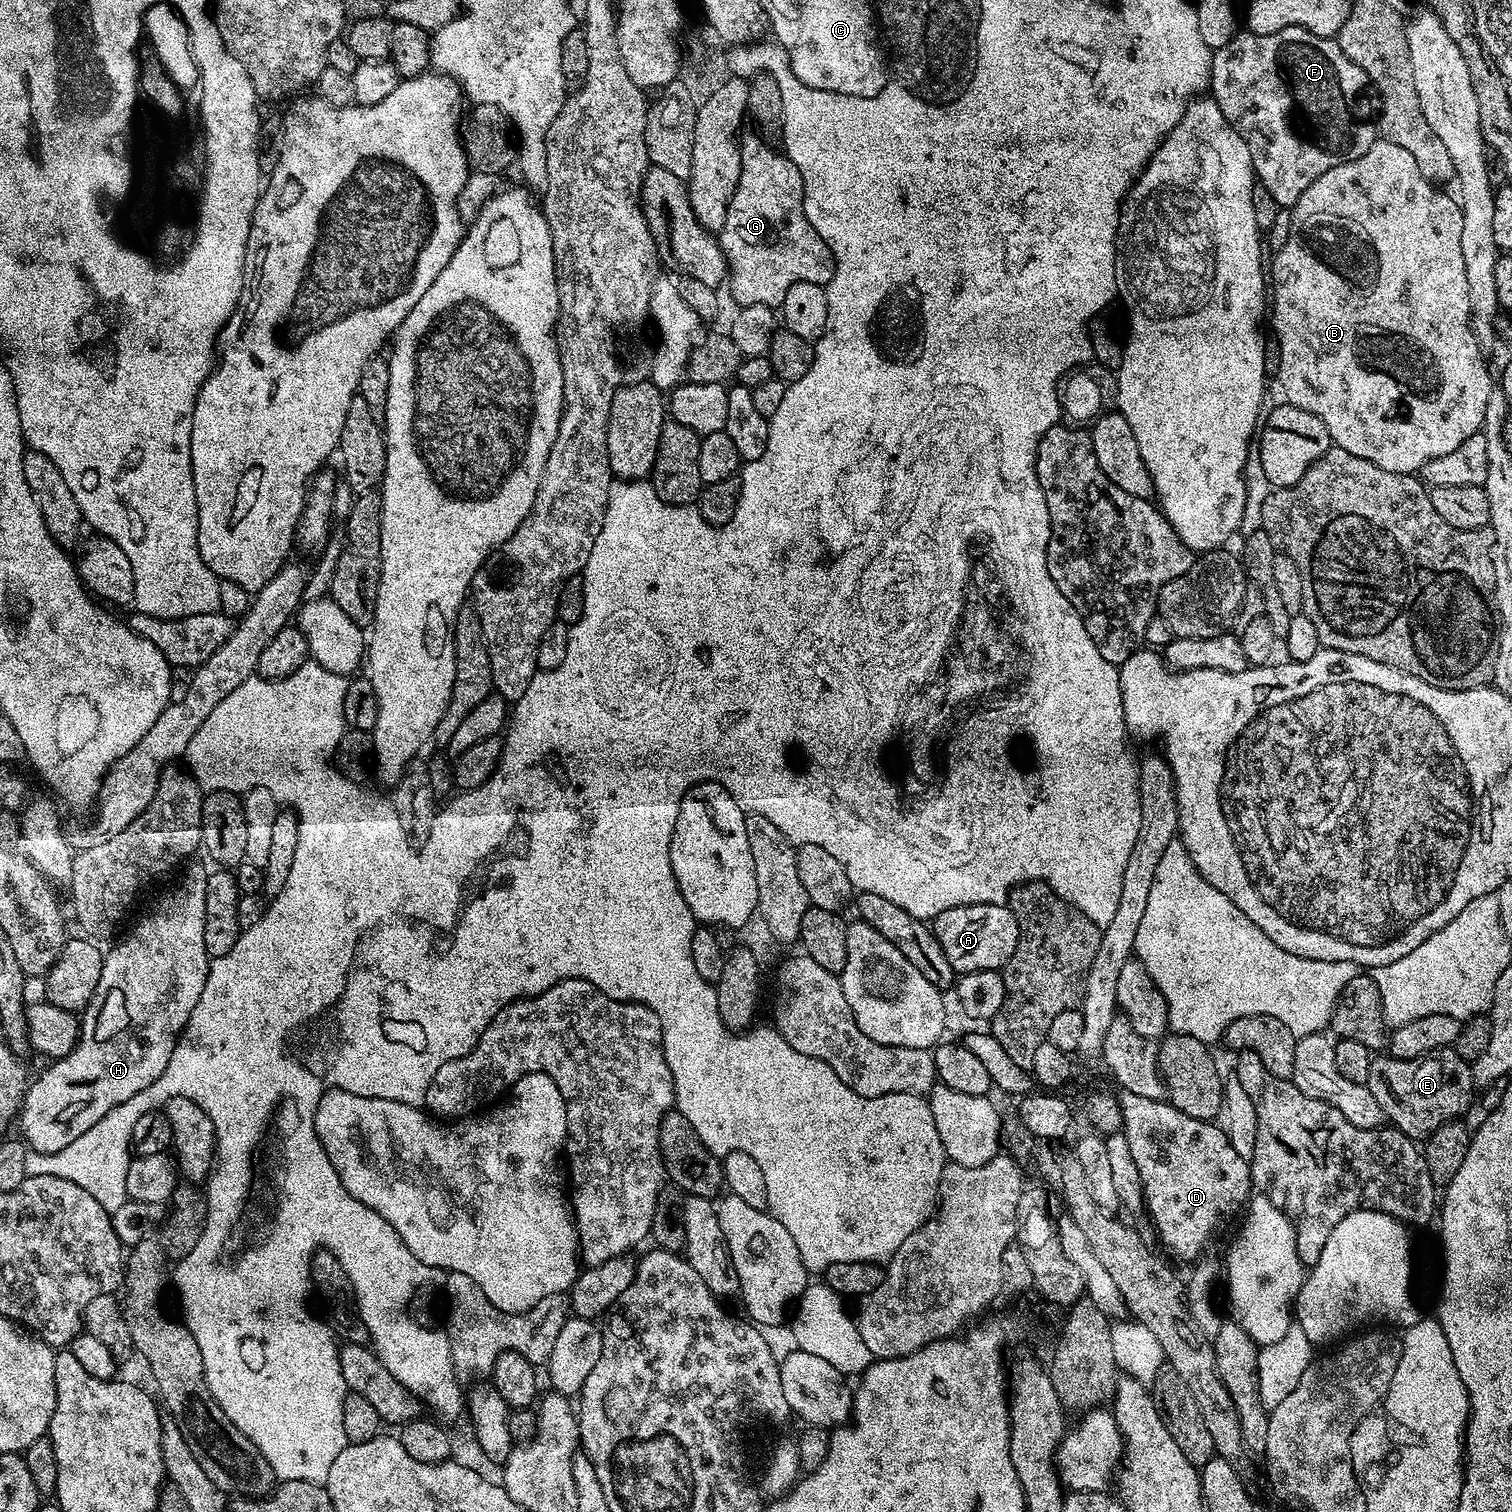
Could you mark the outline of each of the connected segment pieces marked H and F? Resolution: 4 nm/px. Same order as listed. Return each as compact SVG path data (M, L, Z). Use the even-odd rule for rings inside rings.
M190 869L185 874L184 881L181 882L180 889L177 892L170 893L149 916L142 917L140 924L133 926L132 933L117 948L107 949L104 952L102 978L94 990L94 998L90 998L87 1008L82 1013L82 1019L80 1020L80 1038L76 1041L75 1052L72 1052L69 1056L63 1056L60 1060L51 1061L47 1065L49 1068L37 1080L35 1077L29 1083L28 1090L24 1094L24 1103L21 1104L18 1113L18 1125L20 1124L21 1130L24 1131L24 1138L22 1137L23 1143L31 1151L56 1152L58 1149L64 1148L74 1138L86 1134L86 1130L90 1130L90 1126L94 1126L99 1122L114 1106L126 1102L126 1098L134 1098L134 1094L138 1094L138 1090L146 1090L146 1086L150 1086L150 1082L157 1080L162 1074L162 1070L166 1070L166 1062L170 1062L170 1054L174 1050L176 1041L180 1033L184 1031L184 1027L194 1010L194 1006L198 1006L198 998L202 994L202 986L206 986L206 978L208 977L210 957L204 945L206 942L206 910L204 909L204 899L206 898L207 881L208 872L205 869Z
M1283 28L1274 34L1254 34L1247 30L1240 30L1230 42L1226 42L1226 46L1217 48L1212 53L1211 99L1215 100L1218 110L1226 114L1226 122L1230 122L1234 130L1238 130L1242 142L1246 142L1246 150L1250 150L1250 162L1255 179L1259 187L1266 189L1270 198L1274 198L1276 207L1280 210L1290 210L1294 207L1298 198L1302 198L1306 186L1322 178L1326 170L1334 170L1334 166L1342 166L1342 162L1354 162L1354 158L1362 158L1362 154L1366 154L1366 150L1374 146L1374 142L1378 139L1378 120L1373 115L1374 108L1368 105L1368 100L1364 97L1364 91L1369 91L1369 88L1368 75L1362 70L1362 66L1350 62L1350 58L1346 58L1346 54L1335 39L1319 36L1305 28Z

